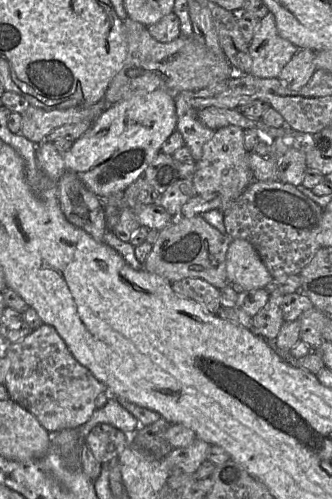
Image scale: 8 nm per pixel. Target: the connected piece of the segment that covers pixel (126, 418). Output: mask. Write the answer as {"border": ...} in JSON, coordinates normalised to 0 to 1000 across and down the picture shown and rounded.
{"border":[[[331,796],[301,820],[289,820],[262,848],[232,860],[241,878],[259,880],[277,858],[298,850],[331,850],[377,870],[401,870],[422,856],[416,842],[352,802]]]}

